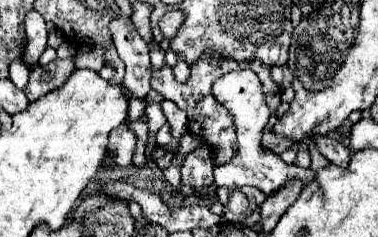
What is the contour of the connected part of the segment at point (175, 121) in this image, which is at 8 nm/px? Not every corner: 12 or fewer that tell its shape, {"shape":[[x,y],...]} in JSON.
{"shape":[[171,100],[163,108],[173,136],[181,138],[187,130],[187,114]]}

